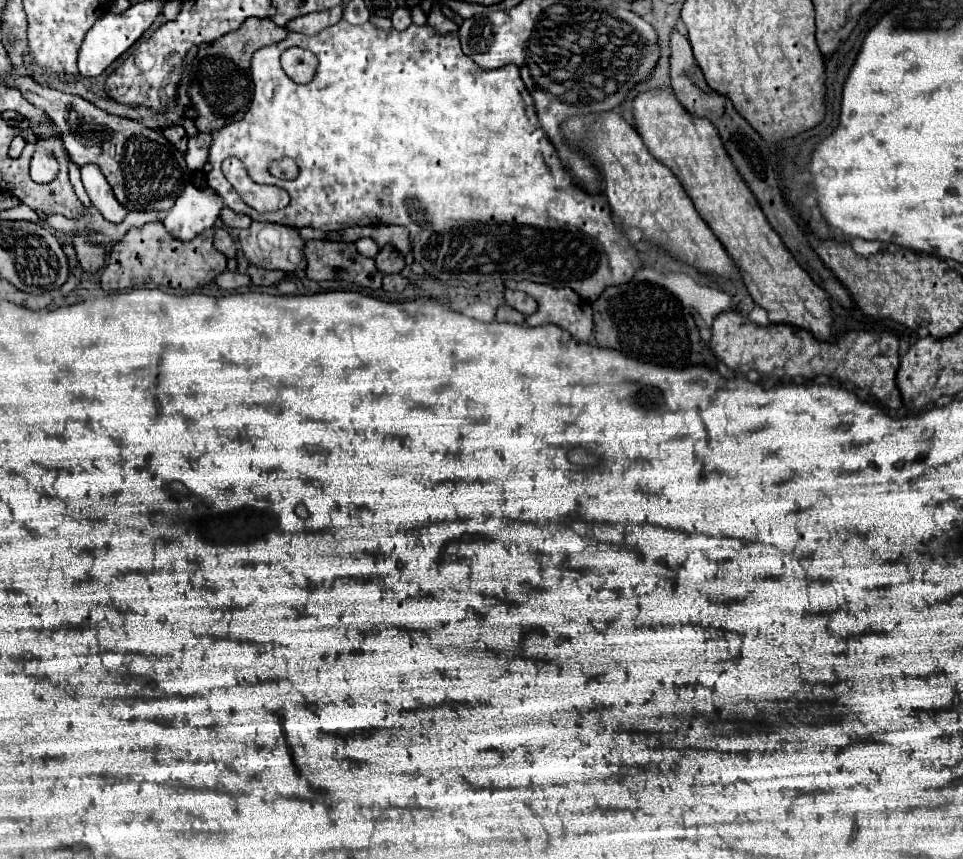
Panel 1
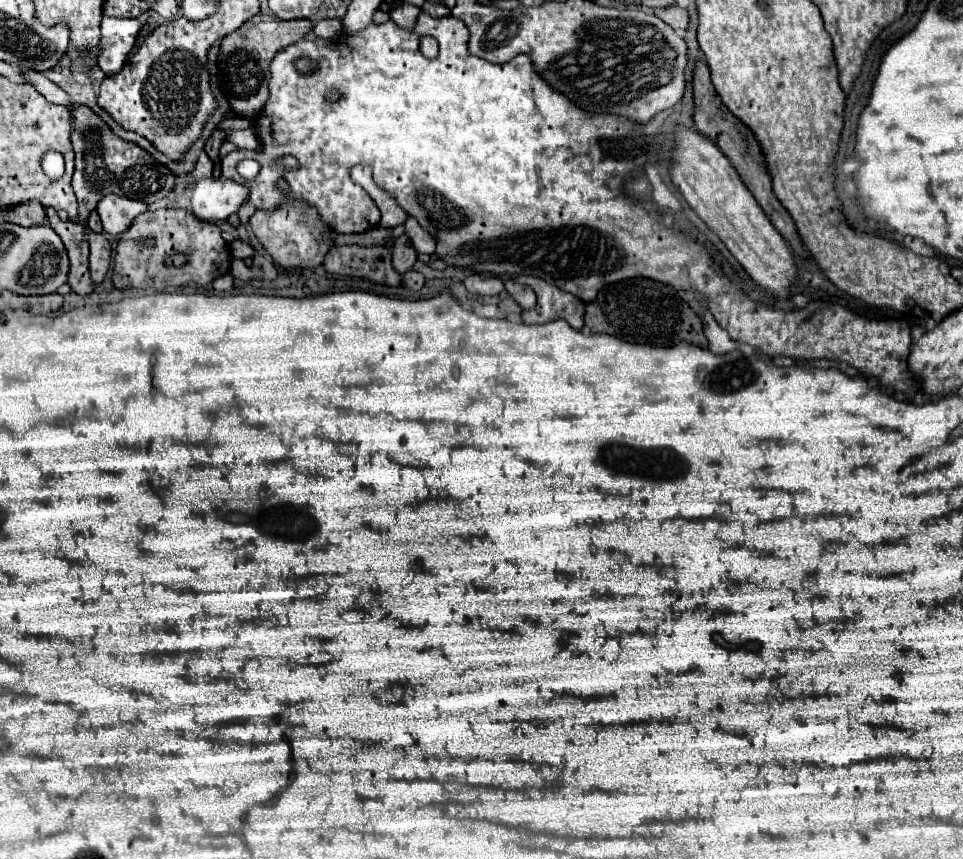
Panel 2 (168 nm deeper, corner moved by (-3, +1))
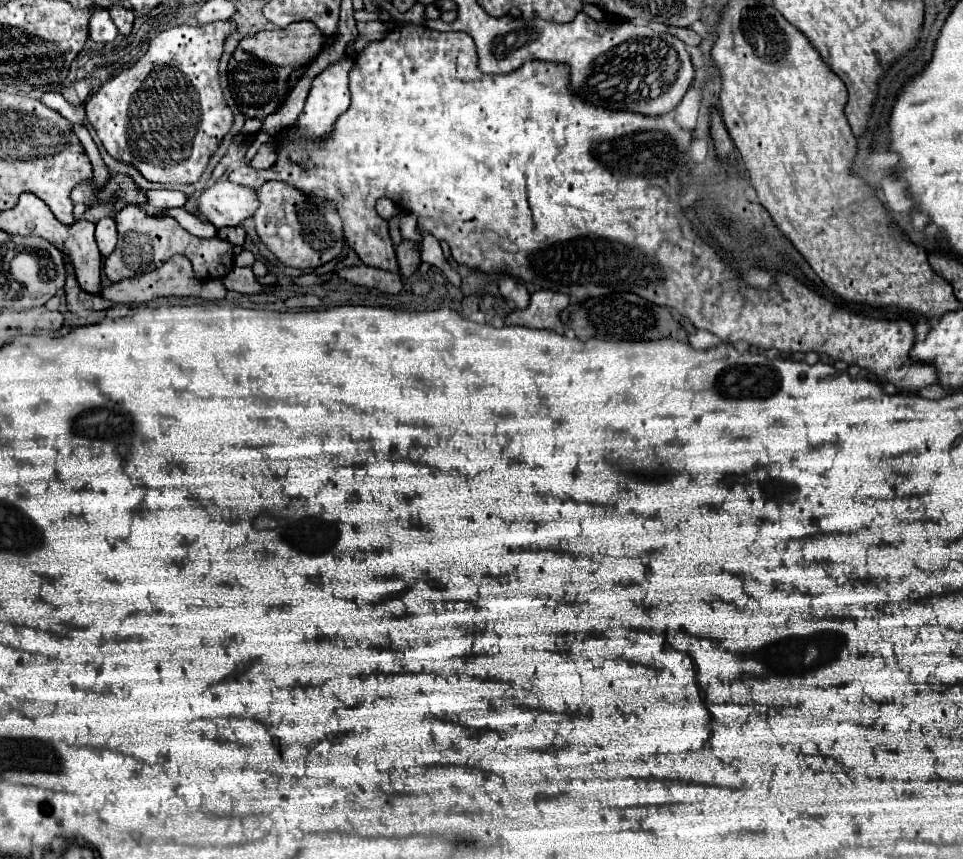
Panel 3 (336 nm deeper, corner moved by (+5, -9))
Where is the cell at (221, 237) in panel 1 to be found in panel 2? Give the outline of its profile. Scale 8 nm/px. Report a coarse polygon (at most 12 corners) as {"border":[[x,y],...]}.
{"border":[[246,241],[230,243],[232,255],[238,259],[254,257],[254,249]]}

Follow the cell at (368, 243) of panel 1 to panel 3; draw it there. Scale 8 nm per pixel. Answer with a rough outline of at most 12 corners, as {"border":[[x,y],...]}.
{"border":[[412,214],[399,216],[403,239],[421,241],[417,218]]}

